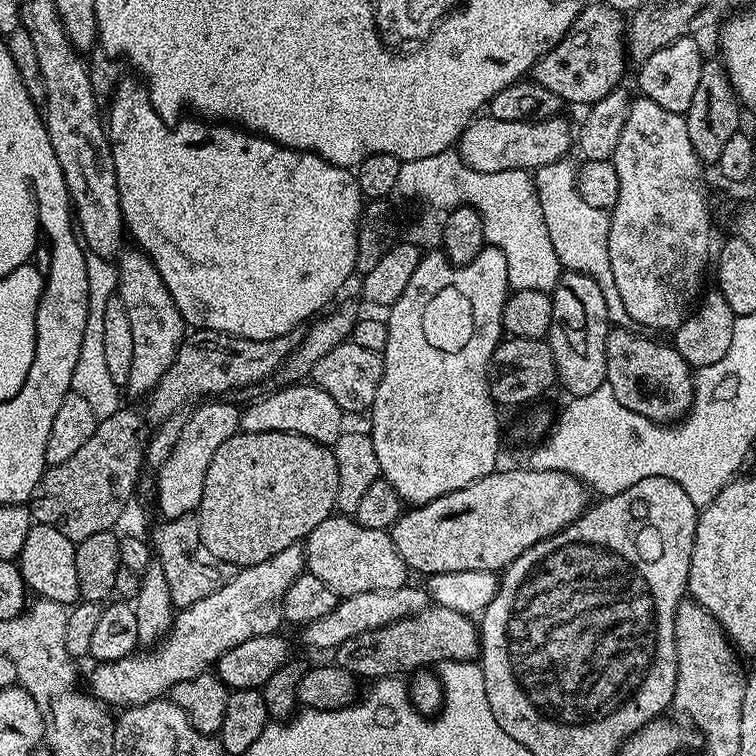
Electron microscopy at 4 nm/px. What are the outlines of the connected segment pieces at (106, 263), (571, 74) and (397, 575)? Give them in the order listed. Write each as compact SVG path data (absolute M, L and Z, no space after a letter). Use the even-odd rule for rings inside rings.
M86 255L86 282L88 283L88 313L86 314L86 330L82 330L82 350L78 350L78 362L74 365L72 391L78 394L94 410L97 421L110 418L122 407L121 385L110 378L110 370L106 368L106 357L102 350L102 314L106 314L106 302L113 299L116 287L116 266L111 259Z
M588 2L576 15L576 21L572 23L567 34L554 47L548 49L532 67L530 76L535 83L550 90L550 94L558 94L558 98L565 105L591 106L621 87L620 79L624 76L624 60L626 61L625 17L618 10L611 8L607 2L600 2L600 4Z
M344 514L326 518L309 534L303 545L307 571L326 582L337 598L366 594L370 590L398 590L409 583L410 569L398 554L391 535L385 530L370 530Z

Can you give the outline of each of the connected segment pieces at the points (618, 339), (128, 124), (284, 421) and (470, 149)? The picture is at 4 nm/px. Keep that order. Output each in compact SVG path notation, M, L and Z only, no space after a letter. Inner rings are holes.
M618 327L609 331L606 338L606 383L610 390L614 390L614 398L618 398L622 406L642 414L647 420L652 420L656 417L656 376L680 376L680 372L685 372L690 365L680 357L680 353L671 343L655 344L644 336L635 336L634 333L635 331Z
M124 78L117 85L112 98L112 108L106 117L106 131L108 144L112 147L114 174L118 178L120 209L124 215L127 231L131 239L133 236L137 240L133 241L152 259L158 274L162 274L162 282L166 282L176 303L176 309L184 315L189 325L209 332L225 332L228 336L241 336L244 340L273 340L279 336L295 333L295 328L303 320L311 321L317 314L323 313L337 299L335 296L339 294L340 287L356 272L356 239L360 234L360 218L366 203L364 195L360 193L356 173L330 164L312 152L298 152L259 134L249 134L228 122L188 119L181 119L169 126L153 110L147 91L139 79Z
M299 382L280 386L277 392L256 400L240 413L240 426L245 432L289 432L310 438L319 444L335 445L340 433L345 431L346 414L326 394L326 390L317 388L311 382Z
M484 114L473 119L458 141L462 163L474 171L498 174L499 171L535 170L569 155L568 147L574 144L574 128L563 124L563 119L502 122Z

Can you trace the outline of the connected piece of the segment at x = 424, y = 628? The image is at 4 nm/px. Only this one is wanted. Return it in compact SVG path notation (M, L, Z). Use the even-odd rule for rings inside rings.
M437 606L423 608L416 616L407 616L390 626L358 634L342 642L334 652L334 663L358 678L392 678L401 668L413 670L439 666L450 660L475 661L480 656L480 629L471 615ZM433 664L433 665L432 665ZM412 668L412 669L411 669Z

